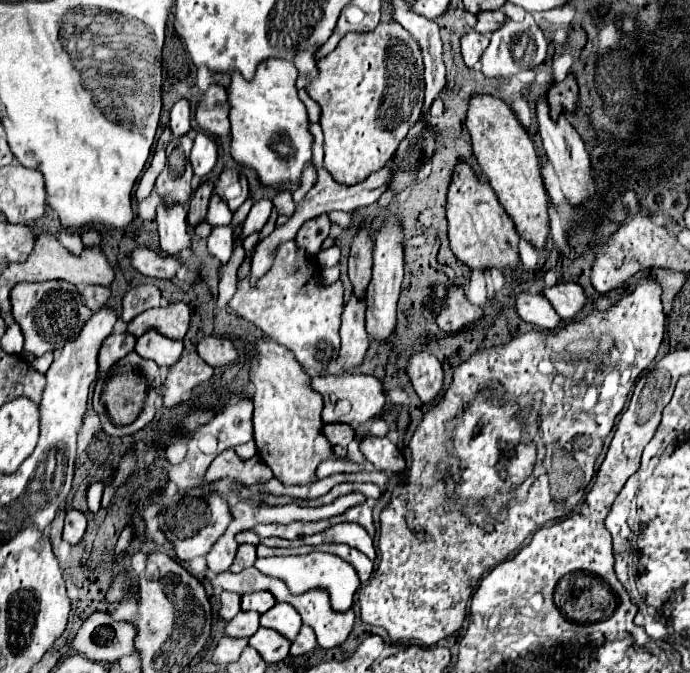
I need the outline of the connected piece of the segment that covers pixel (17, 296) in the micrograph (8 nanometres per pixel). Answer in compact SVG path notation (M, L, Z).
M43 281L43 283L23 283L15 285L11 291L13 317L25 335L25 351L33 355L43 355L47 351L59 351L65 343L75 341L79 329L87 323L87 317L93 315L87 305L83 305L83 297L79 297L79 289L67 281Z

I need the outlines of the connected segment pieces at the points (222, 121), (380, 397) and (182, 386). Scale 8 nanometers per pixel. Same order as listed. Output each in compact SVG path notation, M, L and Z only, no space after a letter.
M211 85L197 107L195 119L197 119L197 125L213 137L229 135L231 127L229 127L227 89L221 85Z
M349 373L349 375L319 375L313 379L315 391L319 391L325 397L325 409L323 409L323 421L325 423L349 423L359 425L369 419L381 417L387 407L387 393L383 387L383 381L373 375L361 375L361 373Z
M185 353L169 371L165 377L165 389L163 389L163 405L165 407L177 407L187 393L191 393L197 385L209 383L215 375L215 369L207 365L199 353Z

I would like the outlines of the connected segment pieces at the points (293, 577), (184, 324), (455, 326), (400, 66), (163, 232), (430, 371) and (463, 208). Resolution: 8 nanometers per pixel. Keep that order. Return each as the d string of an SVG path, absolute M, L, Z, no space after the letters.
M309 553L309 555L297 555L297 557L267 557L267 559L257 559L255 567L265 575L285 581L291 593L307 593L307 589L313 589L313 587L327 589L331 609L335 609L337 613L345 613L347 609L351 609L353 595L361 585L355 569L347 565L347 561L329 553Z
M173 303L169 307L143 311L129 323L127 333L131 333L133 337L141 337L149 329L155 329L169 339L183 339L189 329L189 323L191 323L191 307L187 303Z
M449 287L445 303L447 303L447 309L441 309L441 313L437 315L437 325L447 335L455 335L467 325L483 319L483 309L469 303L461 287Z
M379 23L371 33L347 33L327 57L317 61L317 67L319 77L307 85L307 93L321 105L321 129L325 135L323 163L335 181L355 185L391 161L407 131L421 117L425 95L421 49L399 23Z
M161 201L157 209L157 225L159 225L159 239L161 249L173 257L179 255L181 249L191 247L191 239L187 235L187 207L185 205L167 205Z
M427 351L415 353L409 359L407 375L425 405L433 405L443 391L443 365Z
M459 163L453 171L453 181L447 195L447 221L449 221L449 243L457 259L475 271L517 269L519 259L519 235L507 211L497 201L495 191L489 183L481 183L467 163Z

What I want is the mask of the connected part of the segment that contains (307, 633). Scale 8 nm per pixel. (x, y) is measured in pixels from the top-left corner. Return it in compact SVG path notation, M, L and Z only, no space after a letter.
M307 625L301 627L297 639L293 641L291 645L291 655L303 655L303 653L309 653L317 647L317 641L315 641L315 631L311 631Z

